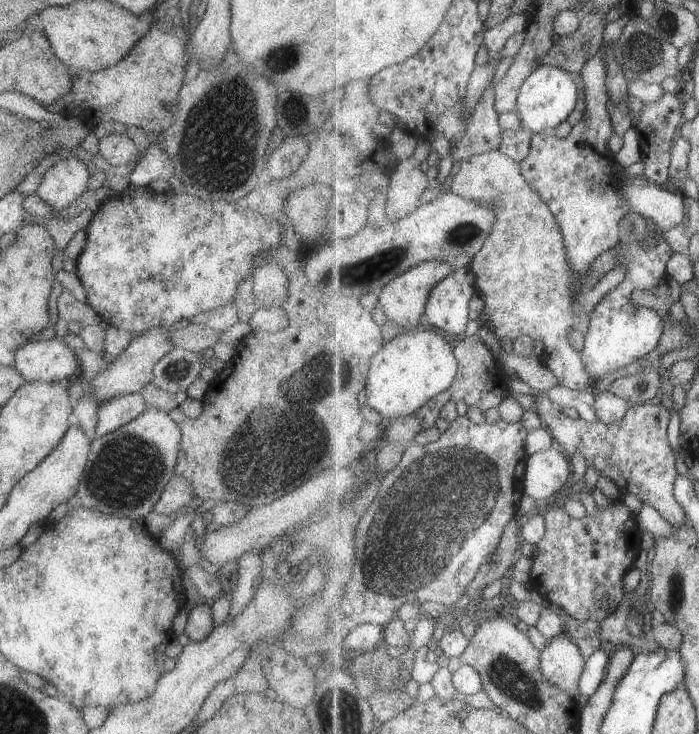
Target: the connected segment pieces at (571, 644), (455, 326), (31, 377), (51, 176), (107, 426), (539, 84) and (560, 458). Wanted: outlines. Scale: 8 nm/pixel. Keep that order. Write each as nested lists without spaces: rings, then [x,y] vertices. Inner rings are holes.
[[[564,633],[548,641],[542,652],[543,677],[547,678],[552,686],[565,690],[572,698],[579,700],[581,709],[585,709],[589,698],[581,694],[579,680],[585,670],[587,658],[581,648]]]
[[[469,267],[453,271],[431,291],[424,314],[433,327],[463,336],[470,323],[470,300],[477,293],[476,274]]]
[[[56,337],[25,342],[14,352],[13,362],[25,383],[59,382],[69,378],[79,363],[73,350]]]
[[[75,156],[55,163],[45,174],[34,194],[53,211],[58,211],[75,202],[87,191],[89,180],[87,168]]]
[[[141,393],[115,395],[98,404],[94,437],[110,433],[146,409]]]
[[[550,64],[541,65],[526,82],[518,96],[516,113],[521,124],[533,134],[549,132],[571,116],[578,101],[577,77],[567,69]]]
[[[549,448],[546,452],[537,452],[527,459],[524,494],[533,500],[550,500],[556,492],[563,493],[567,489],[571,477],[572,465],[568,454],[560,453],[555,448]]]

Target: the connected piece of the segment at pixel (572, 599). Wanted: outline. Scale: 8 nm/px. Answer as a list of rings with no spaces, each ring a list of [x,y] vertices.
[[[616,499],[609,507],[600,509],[599,514],[575,520],[568,518],[561,505],[550,505],[544,515],[546,532],[543,540],[537,544],[537,554],[533,557],[533,566],[528,581],[529,589],[535,590],[546,604],[555,604],[563,608],[572,618],[585,622],[595,620],[601,622],[609,615],[611,606],[619,608],[625,596],[624,578],[634,566],[641,554],[640,526],[631,508],[621,499]]]

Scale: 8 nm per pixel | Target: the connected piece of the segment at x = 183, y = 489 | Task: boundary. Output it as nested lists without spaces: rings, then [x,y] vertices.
[[[173,474],[163,487],[152,510],[157,514],[169,515],[171,512],[176,513],[194,503],[193,488],[190,482]]]

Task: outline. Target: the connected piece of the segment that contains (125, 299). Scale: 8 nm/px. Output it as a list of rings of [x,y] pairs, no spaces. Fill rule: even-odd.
[[[145,190],[143,193],[120,193],[105,201],[93,213],[85,232],[85,248],[77,257],[75,273],[85,289],[86,303],[100,316],[104,324],[109,324],[112,327],[128,333],[142,333],[155,327],[169,326],[169,328],[171,328],[171,324],[175,324],[175,322],[179,322],[179,320],[189,320],[191,316],[195,316],[197,313],[210,311],[226,305],[229,301],[233,301],[234,292],[237,284],[239,284],[239,280],[249,274],[251,258],[253,258],[257,252],[263,252],[263,250],[267,250],[267,248],[279,246],[281,226],[279,226],[275,220],[267,220],[267,218],[259,216],[257,212],[253,212],[253,210],[249,210],[249,208],[235,206],[235,204],[227,204],[227,202],[207,202],[207,200],[199,200],[199,198],[195,198],[195,196],[187,196],[187,194],[163,194],[163,196],[161,196],[161,194],[152,192],[151,190]]]

